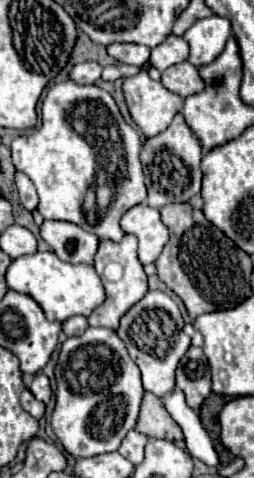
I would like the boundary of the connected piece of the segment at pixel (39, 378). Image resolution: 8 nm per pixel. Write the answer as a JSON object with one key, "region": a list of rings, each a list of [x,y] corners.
{"region":[[[36,373],[34,375],[34,381],[30,385],[30,391],[34,393],[34,397],[42,403],[48,403],[50,397],[52,397],[52,391],[50,391],[50,381],[44,373]]]}

